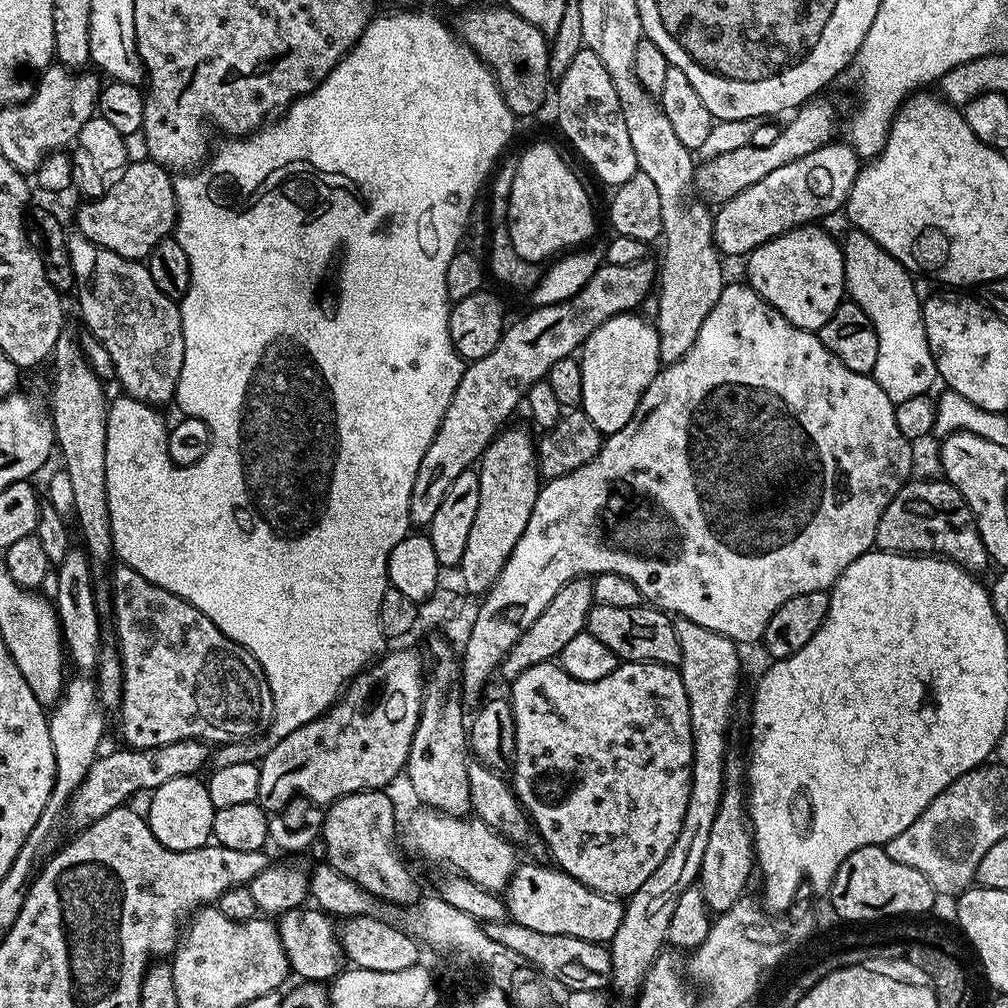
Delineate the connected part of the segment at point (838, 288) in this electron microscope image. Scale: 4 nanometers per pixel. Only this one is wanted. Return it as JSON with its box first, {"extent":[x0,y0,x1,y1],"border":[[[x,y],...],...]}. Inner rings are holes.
{"extent":[747,226,846,333],"border":[[[801,226],[793,228],[790,232],[784,232],[781,236],[775,236],[770,242],[758,246],[748,253],[747,283],[770,306],[774,306],[782,313],[790,323],[799,328],[805,328],[808,332],[819,333],[822,326],[834,314],[834,310],[842,303],[846,296],[844,287],[844,262],[846,256],[836,245],[836,240],[828,232],[823,232],[820,226]]]}

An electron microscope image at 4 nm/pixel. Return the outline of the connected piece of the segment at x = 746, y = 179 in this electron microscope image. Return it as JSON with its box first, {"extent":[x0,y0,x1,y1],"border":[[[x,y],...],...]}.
{"extent":[694,98,836,206],"border":[[[813,98],[795,113],[796,116],[787,125],[781,127],[778,138],[770,146],[754,146],[744,142],[729,152],[720,152],[712,156],[704,165],[697,167],[694,172],[694,188],[701,197],[712,196],[711,203],[719,206],[724,201],[734,198],[746,186],[754,186],[754,182],[762,182],[766,174],[778,170],[778,166],[786,166],[786,162],[794,162],[794,158],[802,158],[802,154],[814,154],[824,144],[833,143],[836,132],[836,108],[824,98]]]}

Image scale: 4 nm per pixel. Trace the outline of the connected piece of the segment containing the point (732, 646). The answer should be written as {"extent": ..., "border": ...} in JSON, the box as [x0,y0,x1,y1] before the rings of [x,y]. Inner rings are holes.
{"extent":[607,618,740,1001],"border":[[[683,618],[675,621],[676,641],[680,647],[680,677],[686,686],[686,698],[690,702],[690,730],[692,731],[692,781],[690,782],[690,798],[686,802],[686,818],[682,818],[682,830],[678,830],[678,838],[674,838],[674,846],[670,846],[670,854],[662,858],[662,866],[638,886],[633,896],[627,897],[624,906],[622,926],[618,926],[618,934],[607,945],[612,963],[611,991],[616,991],[622,999],[631,1001],[639,996],[640,987],[653,961],[660,955],[668,938],[670,914],[674,914],[682,890],[693,887],[699,881],[702,870],[702,858],[706,854],[706,841],[710,838],[710,826],[714,826],[714,818],[718,814],[718,806],[722,802],[722,794],[726,787],[726,765],[728,757],[728,727],[732,724],[732,707],[736,704],[736,695],[740,692],[740,652],[736,641],[729,636],[718,634],[714,630],[706,630],[706,626],[698,626]]]}

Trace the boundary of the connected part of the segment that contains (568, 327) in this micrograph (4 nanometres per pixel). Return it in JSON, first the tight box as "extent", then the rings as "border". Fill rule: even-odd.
{"extent":[408,258,658,526],"border":[[[645,258],[626,266],[604,262],[589,278],[589,281],[570,299],[554,302],[552,305],[533,307],[521,320],[516,320],[513,324],[511,321],[501,334],[498,346],[494,346],[494,350],[490,350],[490,354],[471,361],[465,367],[462,378],[458,382],[458,390],[454,390],[454,398],[450,398],[450,406],[446,406],[446,414],[442,418],[426,454],[422,454],[422,466],[418,466],[418,474],[414,478],[414,486],[410,490],[408,518],[413,525],[427,526],[430,523],[434,518],[434,513],[438,511],[442,497],[446,495],[446,490],[450,490],[450,482],[454,482],[454,478],[458,478],[458,474],[469,471],[479,461],[480,457],[484,455],[484,451],[488,449],[489,442],[511,421],[508,419],[511,418],[512,411],[519,404],[521,407],[530,386],[534,386],[534,382],[545,379],[550,366],[554,366],[554,362],[573,355],[583,345],[584,340],[594,330],[598,330],[598,326],[602,326],[602,322],[606,322],[611,316],[632,312],[645,303],[658,280],[657,265],[651,264],[650,260]]]}

